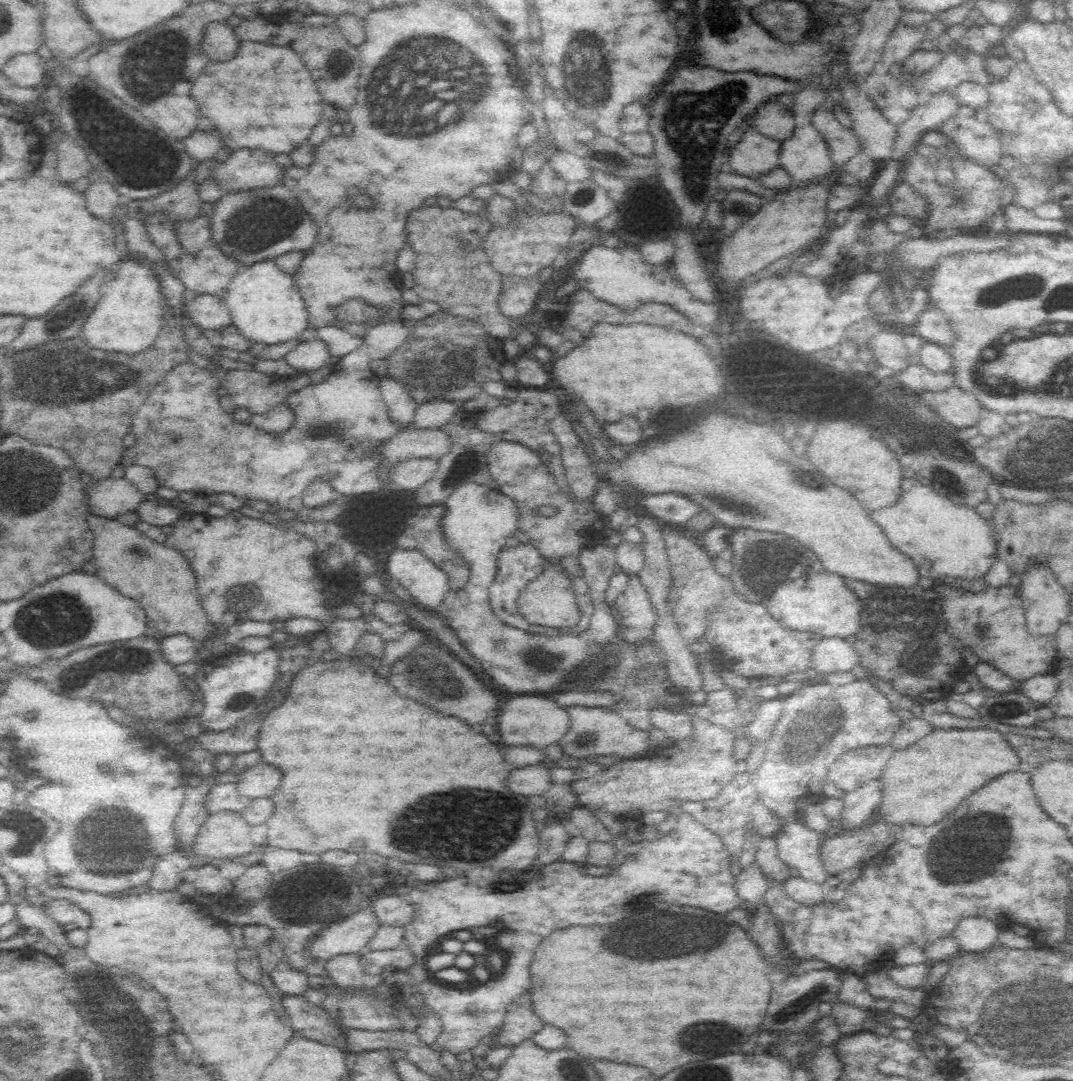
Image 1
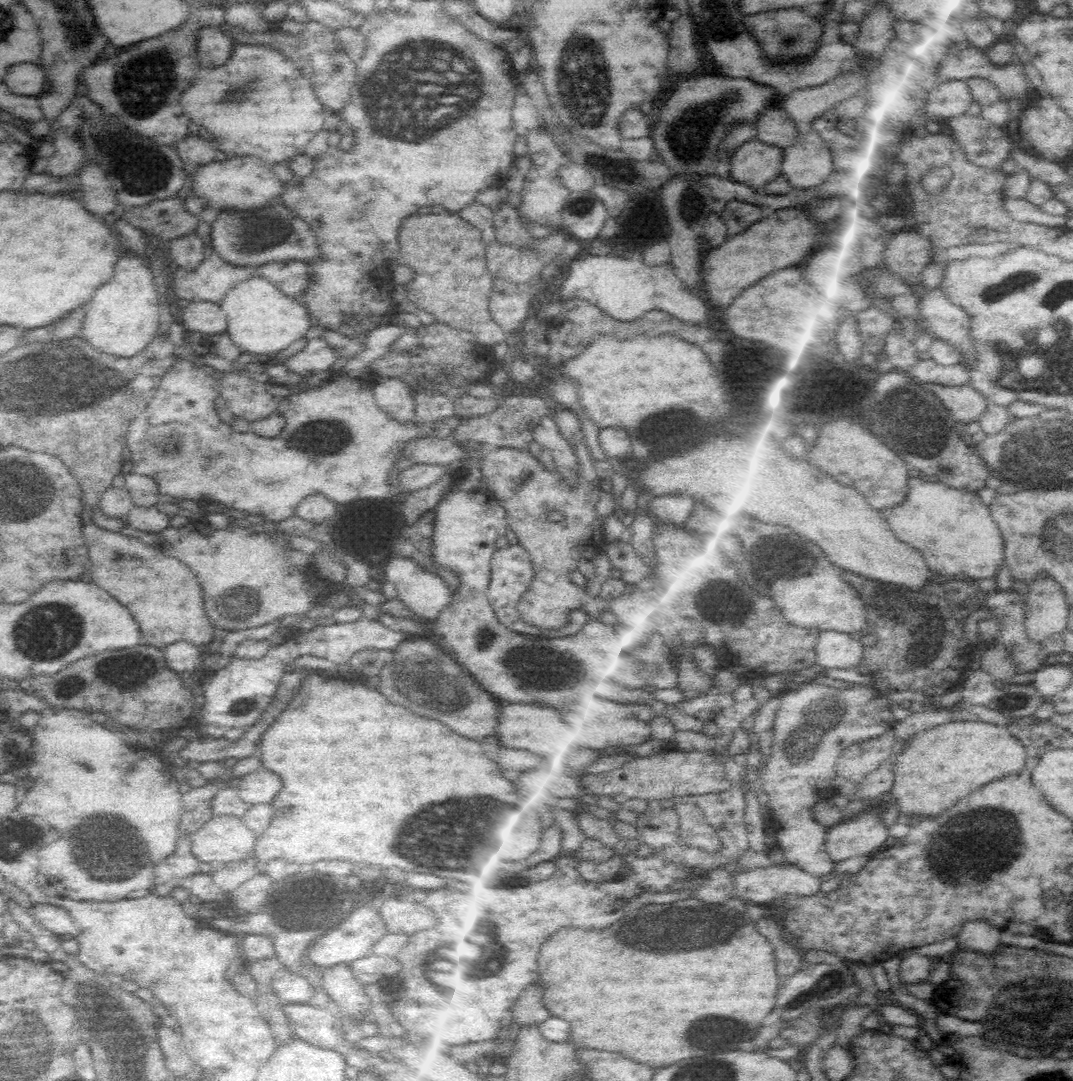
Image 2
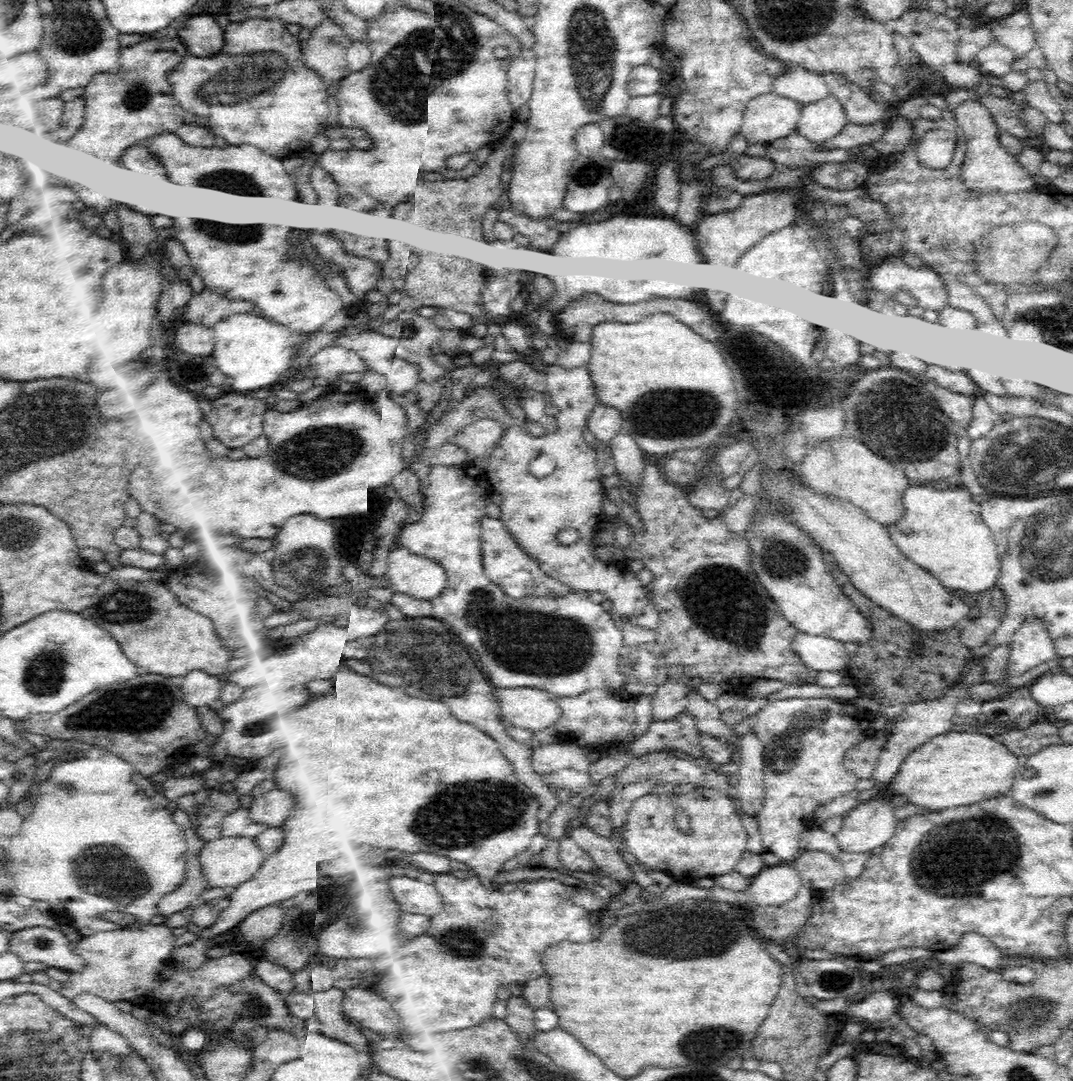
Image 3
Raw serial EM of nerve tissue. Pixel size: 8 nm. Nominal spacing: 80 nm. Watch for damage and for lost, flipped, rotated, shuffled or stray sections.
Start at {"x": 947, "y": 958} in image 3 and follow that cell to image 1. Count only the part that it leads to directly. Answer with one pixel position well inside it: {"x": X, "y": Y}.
{"x": 975, "y": 935}

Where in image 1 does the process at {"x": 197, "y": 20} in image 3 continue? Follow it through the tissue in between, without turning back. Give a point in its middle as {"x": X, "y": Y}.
{"x": 220, "y": 43}

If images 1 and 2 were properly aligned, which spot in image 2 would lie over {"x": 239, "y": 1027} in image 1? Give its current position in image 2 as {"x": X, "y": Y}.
{"x": 236, "y": 1033}

